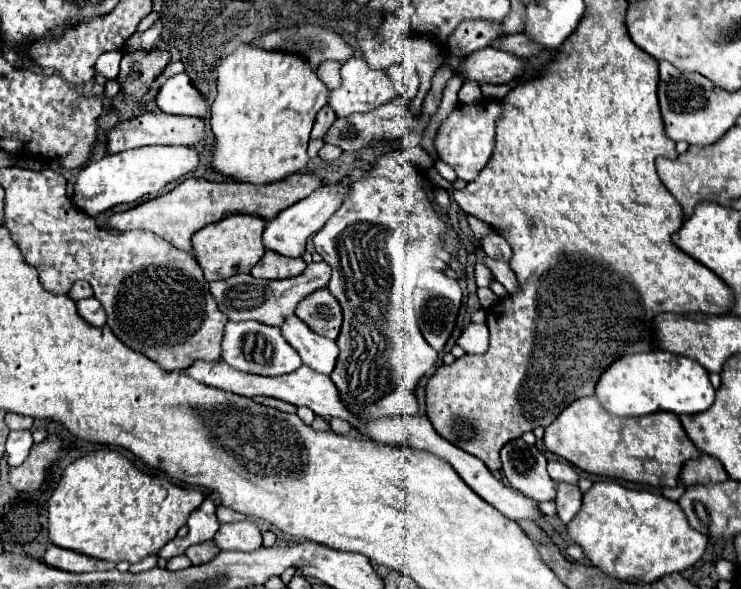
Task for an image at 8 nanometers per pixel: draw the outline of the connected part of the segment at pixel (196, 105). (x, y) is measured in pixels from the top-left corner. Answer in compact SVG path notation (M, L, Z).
M186 73L170 77L156 95L158 109L174 111L170 115L192 115L192 117L204 117L208 111L206 99L198 95L198 91L192 87Z

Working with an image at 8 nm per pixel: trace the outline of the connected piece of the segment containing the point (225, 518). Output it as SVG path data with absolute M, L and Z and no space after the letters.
M218 505L218 507L216 507L216 515L218 515L218 521L220 521L220 523L234 523L234 521L246 519L246 517L240 515L238 511L228 509L228 507L224 507L224 505Z

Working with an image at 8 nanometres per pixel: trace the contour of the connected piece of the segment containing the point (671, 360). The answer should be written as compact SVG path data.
M648 351L638 355L626 355L612 363L598 379L594 391L600 405L616 417L642 417L656 411L670 411L676 415L682 413L702 413L714 401L714 387L708 379L708 371L694 359L666 353L666 351Z

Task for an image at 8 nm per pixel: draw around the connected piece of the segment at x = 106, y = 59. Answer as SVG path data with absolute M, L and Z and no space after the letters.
M122 51L104 53L96 63L96 71L102 73L106 79L116 79L118 69L120 69L120 59L122 59Z

